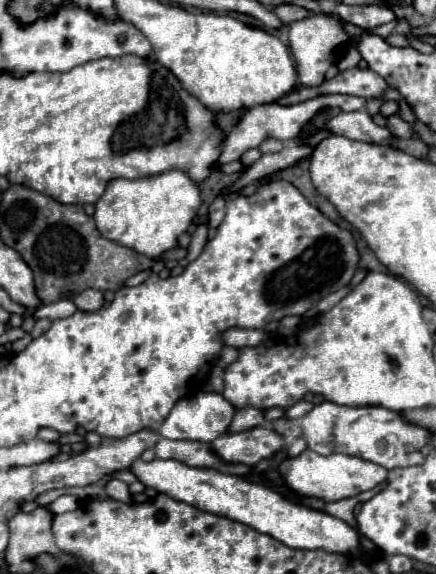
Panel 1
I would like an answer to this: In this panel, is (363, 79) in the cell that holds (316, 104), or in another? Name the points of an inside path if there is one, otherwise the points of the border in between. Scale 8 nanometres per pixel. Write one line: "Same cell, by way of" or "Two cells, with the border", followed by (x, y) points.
Two cells, with the border (278, 101), (279, 103), (289, 104), (303, 102), (303, 99), (315, 98), (315, 95), (320, 94), (345, 94), (365, 98), (368, 102)

